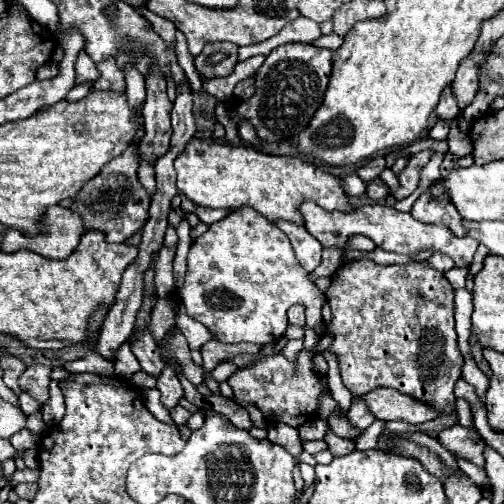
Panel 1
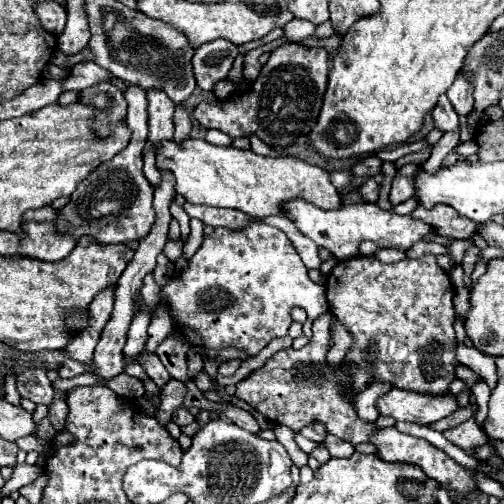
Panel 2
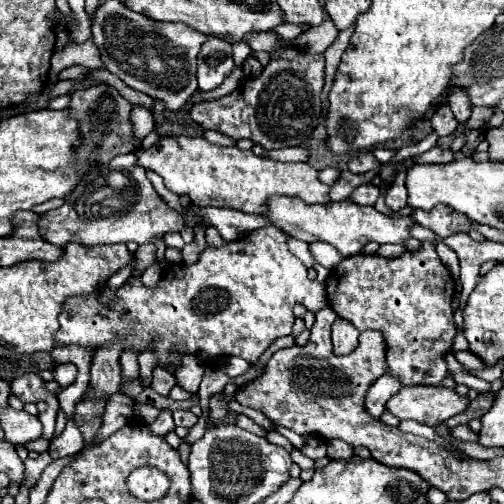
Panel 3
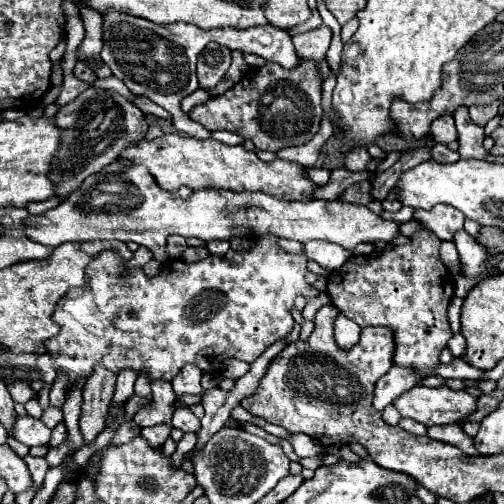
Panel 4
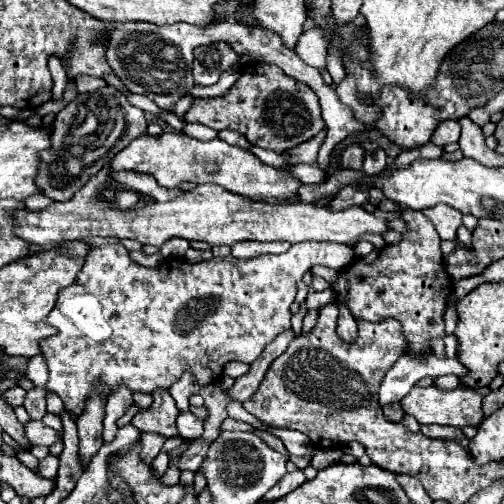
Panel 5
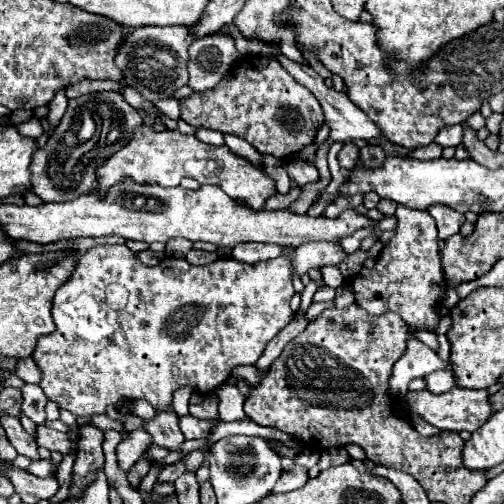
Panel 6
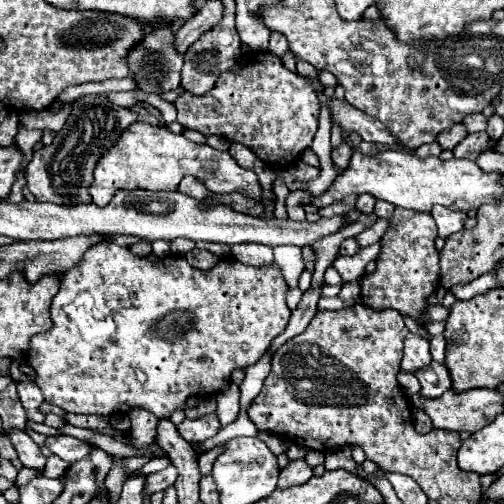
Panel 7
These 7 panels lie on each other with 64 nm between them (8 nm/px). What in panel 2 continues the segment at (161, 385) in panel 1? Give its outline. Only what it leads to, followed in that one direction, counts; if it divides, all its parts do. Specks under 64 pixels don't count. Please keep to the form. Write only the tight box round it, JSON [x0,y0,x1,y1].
[156,378,186,426]

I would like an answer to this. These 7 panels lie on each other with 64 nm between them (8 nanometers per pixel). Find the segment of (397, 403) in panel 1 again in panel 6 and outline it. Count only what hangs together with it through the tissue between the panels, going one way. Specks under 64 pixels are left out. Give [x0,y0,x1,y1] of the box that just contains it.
[404,388,492,432]

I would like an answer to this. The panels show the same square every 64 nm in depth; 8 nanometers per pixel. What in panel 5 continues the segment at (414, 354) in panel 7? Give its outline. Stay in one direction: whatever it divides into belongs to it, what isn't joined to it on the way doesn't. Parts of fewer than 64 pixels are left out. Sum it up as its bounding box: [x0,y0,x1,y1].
[378,356,468,406]

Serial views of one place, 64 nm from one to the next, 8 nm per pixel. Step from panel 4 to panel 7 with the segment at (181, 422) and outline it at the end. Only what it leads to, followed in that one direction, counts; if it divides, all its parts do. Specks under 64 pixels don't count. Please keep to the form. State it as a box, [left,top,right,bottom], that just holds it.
[178,414,220,442]

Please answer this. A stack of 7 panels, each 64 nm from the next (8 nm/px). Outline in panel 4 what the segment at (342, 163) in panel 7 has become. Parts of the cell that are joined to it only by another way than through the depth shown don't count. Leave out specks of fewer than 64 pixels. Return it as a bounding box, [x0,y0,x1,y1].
[346,148,372,172]

